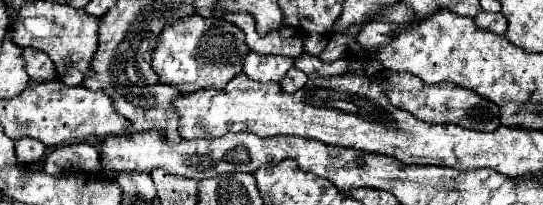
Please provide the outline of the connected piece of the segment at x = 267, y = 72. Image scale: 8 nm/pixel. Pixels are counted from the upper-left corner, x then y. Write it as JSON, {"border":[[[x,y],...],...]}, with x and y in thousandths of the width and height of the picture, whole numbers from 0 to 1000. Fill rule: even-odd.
{"border":[[[459,254],[455,283],[448,283],[448,351],[473,400],[517,400],[536,322],[536,283],[514,273],[481,273]]]}

